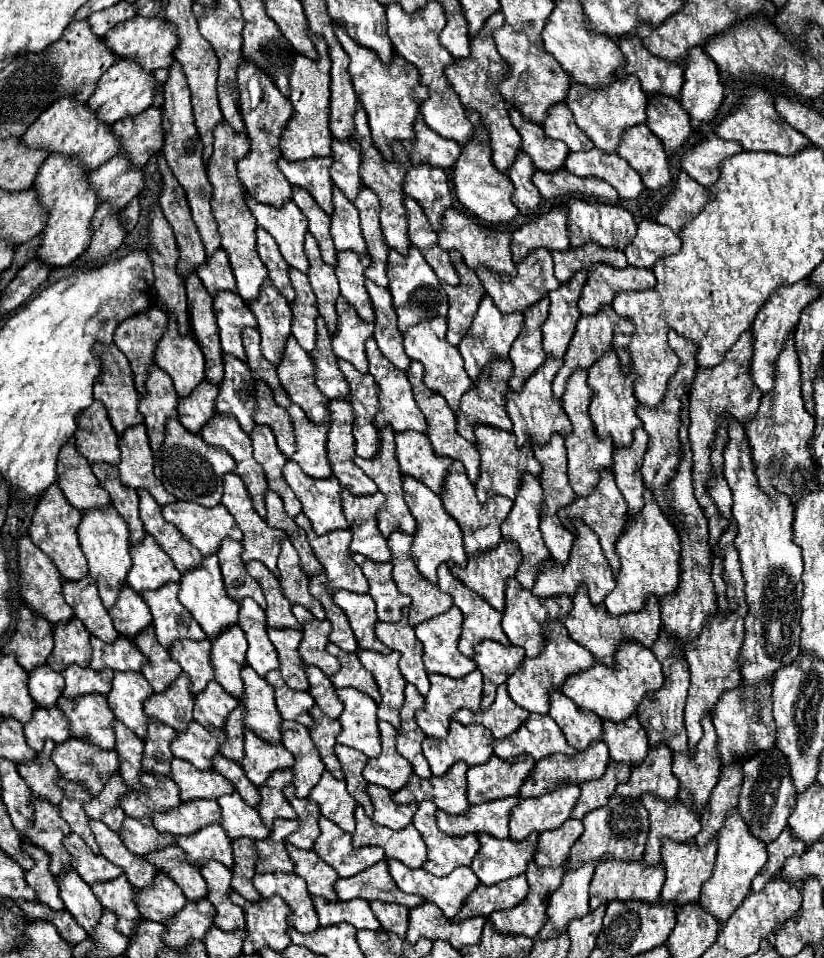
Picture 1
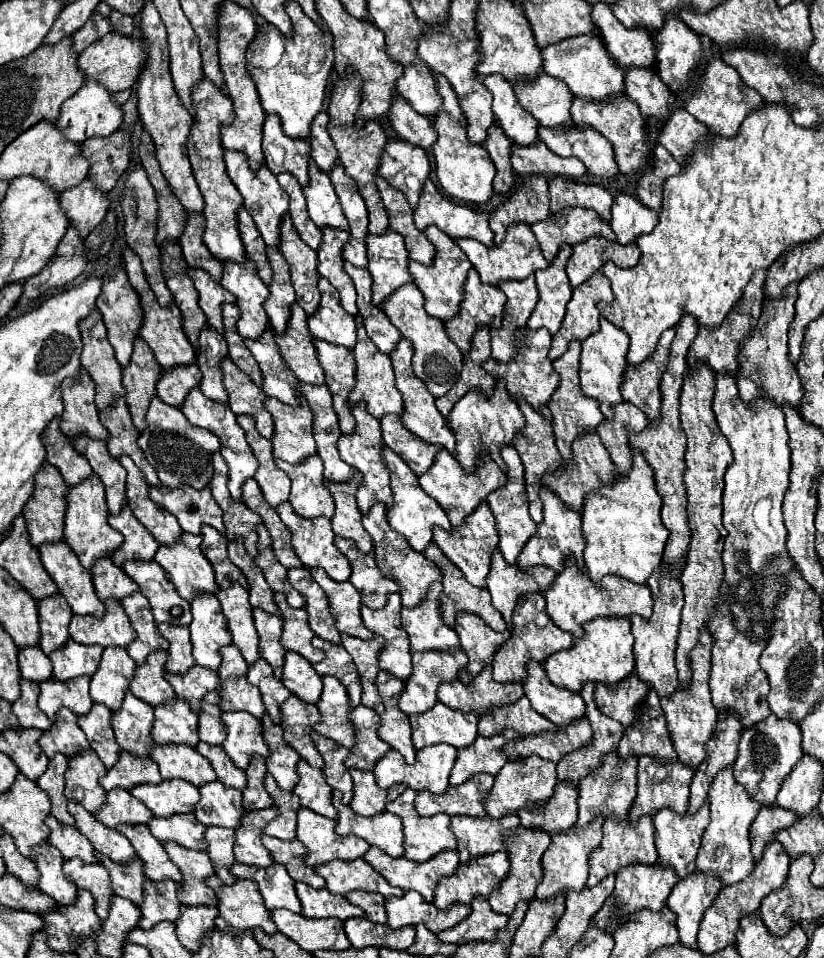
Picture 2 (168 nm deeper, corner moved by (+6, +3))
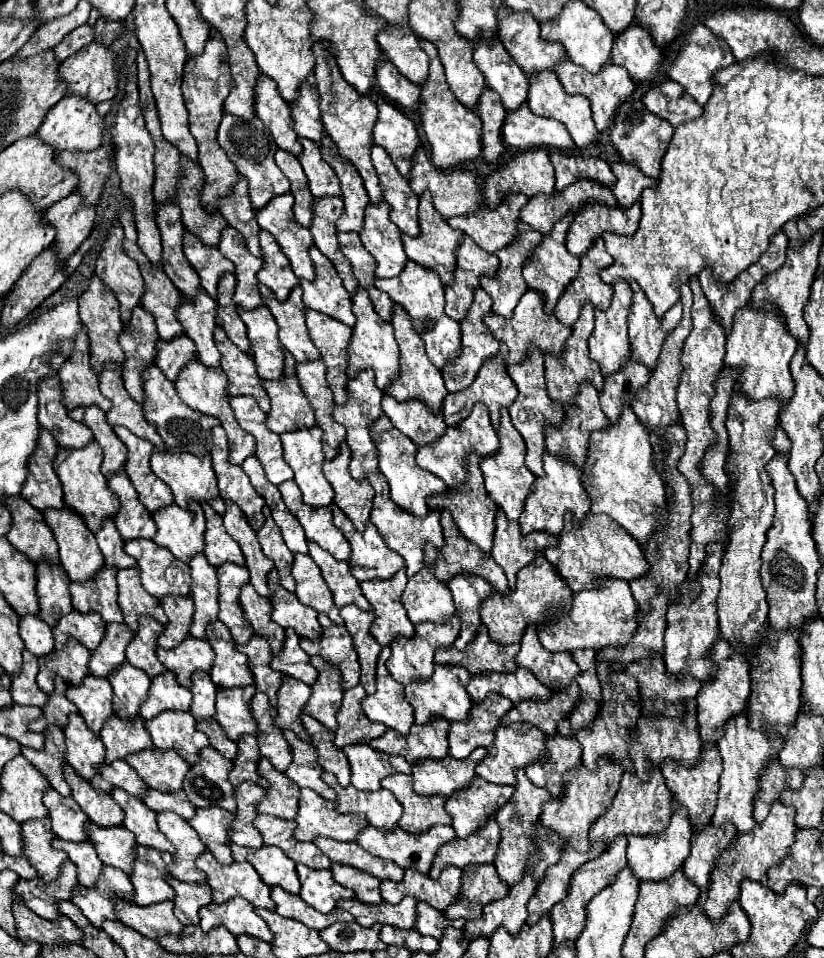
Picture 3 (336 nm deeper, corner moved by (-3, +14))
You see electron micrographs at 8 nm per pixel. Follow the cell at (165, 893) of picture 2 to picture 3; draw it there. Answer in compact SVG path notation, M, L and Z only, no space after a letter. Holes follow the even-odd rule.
M136 846L130 882L134 886L134 902L140 906L174 900L168 886L168 864L172 854L148 846Z

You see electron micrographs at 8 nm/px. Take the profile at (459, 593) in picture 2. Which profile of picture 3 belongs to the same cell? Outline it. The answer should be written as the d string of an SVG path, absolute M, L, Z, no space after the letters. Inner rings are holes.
M450 510L442 512L442 528L444 528L444 546L438 550L436 560L436 578L448 582L452 576L462 572L472 572L486 578L496 590L508 592L508 582L504 570L494 562L490 554L482 554L478 546L472 546L460 530L454 526Z

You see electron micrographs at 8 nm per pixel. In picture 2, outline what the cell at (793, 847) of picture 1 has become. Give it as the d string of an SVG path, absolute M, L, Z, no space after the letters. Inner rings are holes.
M775 805L775 809L759 811L755 825L751 825L751 853L753 853L755 863L761 861L765 847L771 841L775 841L775 835L795 825L797 819L799 817L795 817L795 813L787 813L787 809L779 809L779 805Z

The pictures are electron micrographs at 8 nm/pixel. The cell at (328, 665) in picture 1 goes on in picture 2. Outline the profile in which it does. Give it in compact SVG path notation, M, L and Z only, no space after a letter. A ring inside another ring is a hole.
M275 593L275 601L277 601L277 605L281 609L281 617L283 617L283 637L281 637L283 649L303 655L313 665L323 661L323 657L325 657L323 651L319 651L311 645L311 639L315 637L315 633L309 627L307 611L289 607L287 597L283 593Z

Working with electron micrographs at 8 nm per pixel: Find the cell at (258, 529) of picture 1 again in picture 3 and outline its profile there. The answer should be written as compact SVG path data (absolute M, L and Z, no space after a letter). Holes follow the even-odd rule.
M222 426L212 428L212 438L214 438L214 446L210 456L212 456L214 472L218 476L218 488L222 498L224 500L228 498L234 504L238 504L244 516L248 518L250 526L254 530L260 530L260 526L264 524L264 516L262 516L264 498L252 488L244 470L228 462L228 442Z

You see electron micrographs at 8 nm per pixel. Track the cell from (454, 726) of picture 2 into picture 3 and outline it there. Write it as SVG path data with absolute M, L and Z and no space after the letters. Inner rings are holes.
M436 664L434 674L428 680L412 680L404 686L406 700L414 708L414 722L424 724L434 716L442 716L448 722L464 722L468 718L468 710L472 708L472 700L466 692L470 672L458 664Z

